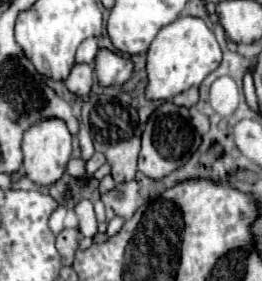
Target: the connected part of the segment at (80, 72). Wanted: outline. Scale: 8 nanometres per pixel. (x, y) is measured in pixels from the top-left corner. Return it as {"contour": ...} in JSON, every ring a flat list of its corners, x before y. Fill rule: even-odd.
{"contour":[[74,64,70,76,66,78,66,88,76,96,86,96,94,82,94,66,92,64]]}

